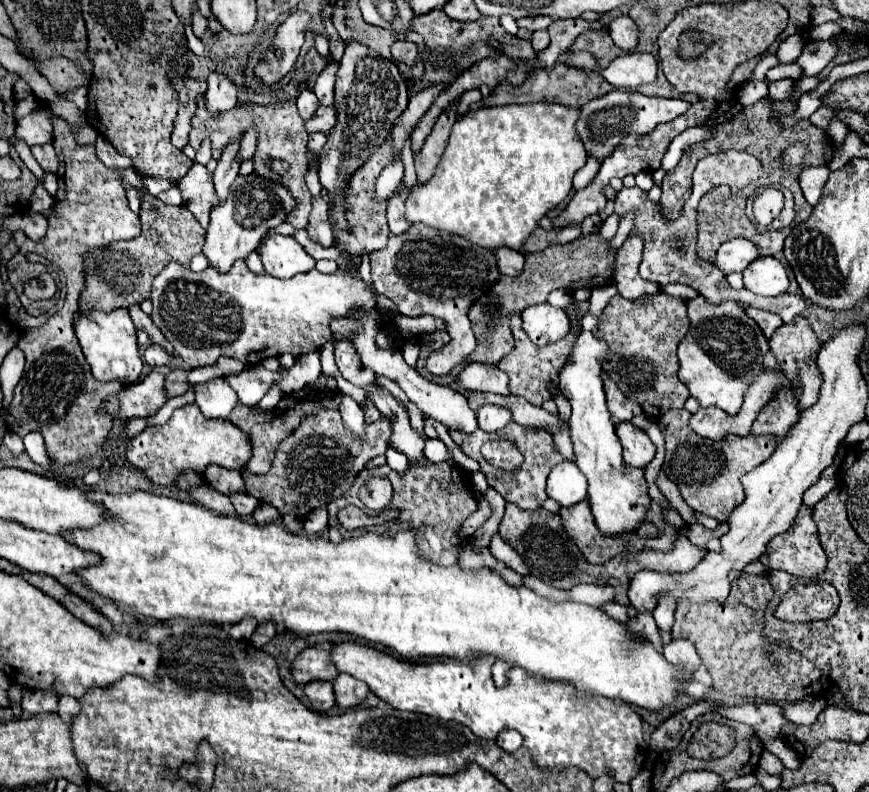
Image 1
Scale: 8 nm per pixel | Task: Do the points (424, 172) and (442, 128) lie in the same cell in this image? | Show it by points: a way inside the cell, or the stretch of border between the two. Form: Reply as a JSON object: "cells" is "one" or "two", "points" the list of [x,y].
{"cells":"one","points":[[430,150]]}

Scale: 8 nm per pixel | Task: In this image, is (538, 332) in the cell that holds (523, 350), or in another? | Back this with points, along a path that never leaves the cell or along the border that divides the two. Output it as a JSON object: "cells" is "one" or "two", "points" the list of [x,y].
{"cells":"two","points":[[520,313],[523,320],[523,330],[534,345],[546,346],[551,342],[557,342],[557,340],[565,338],[571,331]]}

